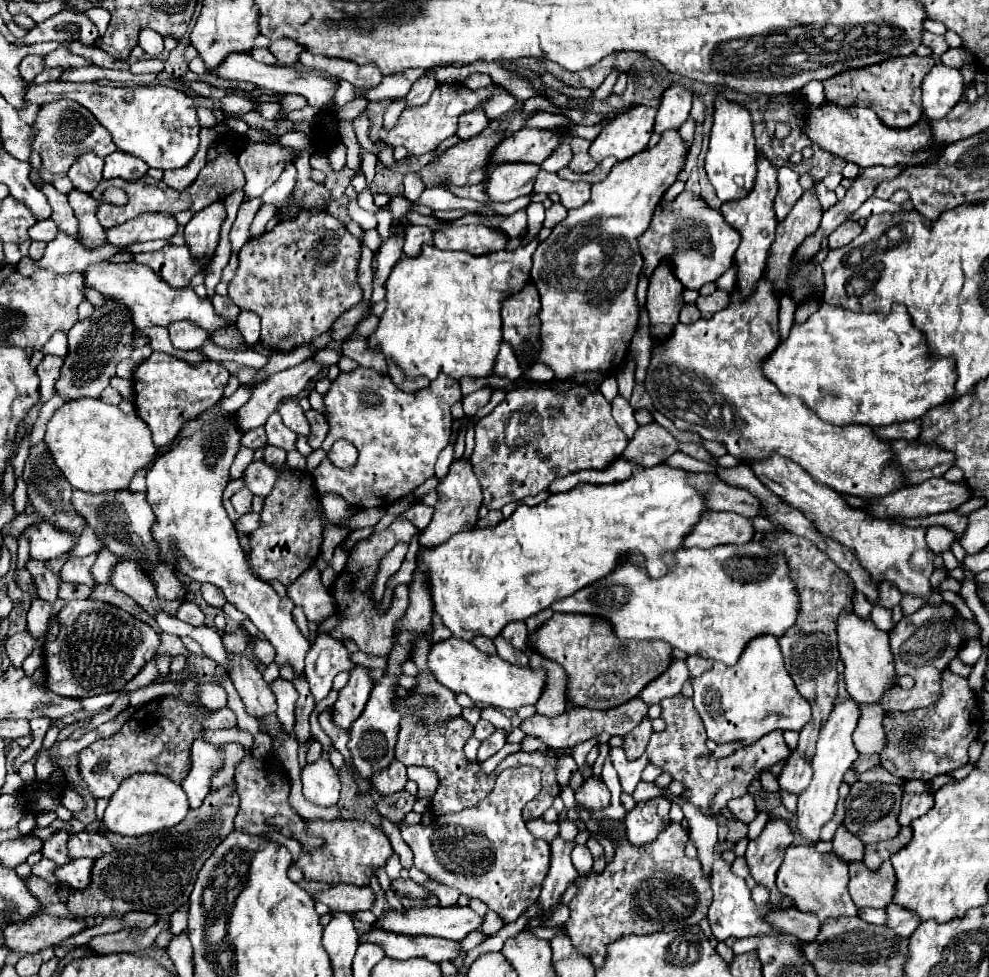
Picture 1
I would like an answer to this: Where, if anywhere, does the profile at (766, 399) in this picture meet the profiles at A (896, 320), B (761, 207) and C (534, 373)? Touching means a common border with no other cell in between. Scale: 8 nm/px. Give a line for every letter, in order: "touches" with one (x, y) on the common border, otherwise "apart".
A: touches (802, 399)
B: touches (752, 293)
C: apart

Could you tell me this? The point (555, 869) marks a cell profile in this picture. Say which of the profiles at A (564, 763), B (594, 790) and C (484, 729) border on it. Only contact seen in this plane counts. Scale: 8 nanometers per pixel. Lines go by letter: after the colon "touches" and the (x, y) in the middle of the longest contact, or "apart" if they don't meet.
A: apart
B: apart
C: apart

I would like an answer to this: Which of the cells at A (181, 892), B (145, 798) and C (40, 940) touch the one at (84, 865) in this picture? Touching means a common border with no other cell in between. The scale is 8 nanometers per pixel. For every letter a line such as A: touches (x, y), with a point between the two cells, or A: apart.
A: touches (89, 879)
B: apart
C: apart

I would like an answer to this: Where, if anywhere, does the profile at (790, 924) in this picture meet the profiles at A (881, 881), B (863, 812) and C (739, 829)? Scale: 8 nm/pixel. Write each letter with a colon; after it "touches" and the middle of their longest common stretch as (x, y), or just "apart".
A: apart
B: apart
C: apart

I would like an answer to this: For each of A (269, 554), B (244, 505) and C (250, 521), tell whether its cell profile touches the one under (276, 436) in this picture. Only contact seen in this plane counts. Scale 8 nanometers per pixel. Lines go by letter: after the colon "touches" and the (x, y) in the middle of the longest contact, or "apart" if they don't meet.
A: touches (277, 446)
B: apart
C: apart

